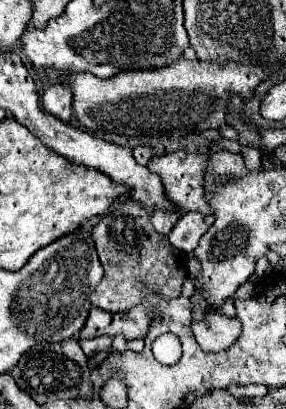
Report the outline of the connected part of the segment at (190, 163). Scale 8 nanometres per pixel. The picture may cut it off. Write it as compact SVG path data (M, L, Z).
M175 152L165 156L153 156L149 170L159 174L165 186L167 198L171 198L183 210L195 210L199 214L213 214L213 208L205 196L205 174L207 174L205 154Z

